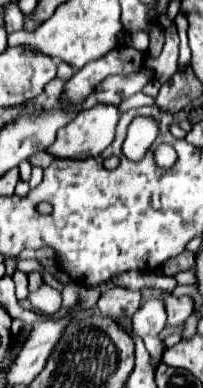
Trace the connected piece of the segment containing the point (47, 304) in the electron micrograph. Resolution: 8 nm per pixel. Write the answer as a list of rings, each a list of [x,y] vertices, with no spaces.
[[[41,286],[37,292],[29,294],[29,302],[33,310],[41,314],[55,314],[61,308],[61,292],[57,292],[51,286]]]

